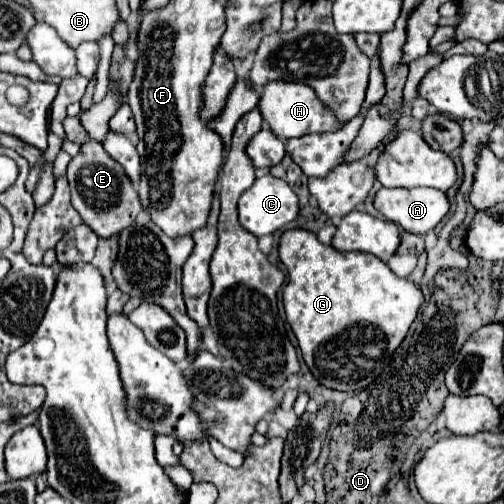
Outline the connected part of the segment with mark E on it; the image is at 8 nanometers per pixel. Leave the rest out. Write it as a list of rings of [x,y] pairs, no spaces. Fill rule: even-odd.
[[[87,140],[81,146],[79,154],[73,156],[69,162],[67,180],[71,186],[73,208],[77,208],[83,222],[89,228],[93,228],[95,234],[99,234],[103,238],[111,238],[135,222],[135,218],[141,210],[139,196],[137,196],[135,188],[131,186],[131,180],[127,178],[125,170],[113,158],[109,158],[109,154],[105,152],[101,142]]]

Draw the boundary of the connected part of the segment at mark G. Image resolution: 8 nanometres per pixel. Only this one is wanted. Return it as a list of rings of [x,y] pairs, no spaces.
[[[301,228],[283,232],[279,242],[279,258],[289,276],[283,288],[287,322],[297,336],[303,360],[311,374],[319,380],[321,386],[339,392],[351,392],[369,386],[391,362],[393,352],[407,336],[407,330],[417,318],[417,312],[425,300],[423,292],[415,282],[395,276],[377,256],[361,252],[343,254],[333,246],[321,244],[313,232]]]

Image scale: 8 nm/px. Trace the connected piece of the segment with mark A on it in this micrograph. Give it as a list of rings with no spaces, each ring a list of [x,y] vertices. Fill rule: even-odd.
[[[381,188],[375,196],[375,208],[403,230],[411,234],[425,234],[449,212],[449,200],[445,192],[433,188]]]

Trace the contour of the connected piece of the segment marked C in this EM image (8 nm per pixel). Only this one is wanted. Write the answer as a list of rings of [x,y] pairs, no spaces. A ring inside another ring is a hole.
[[[271,174],[257,178],[255,184],[249,190],[245,190],[239,198],[239,222],[243,228],[247,228],[255,236],[273,234],[275,230],[281,230],[291,220],[295,220],[297,214],[299,214],[297,194],[289,188],[287,182],[283,182]]]

